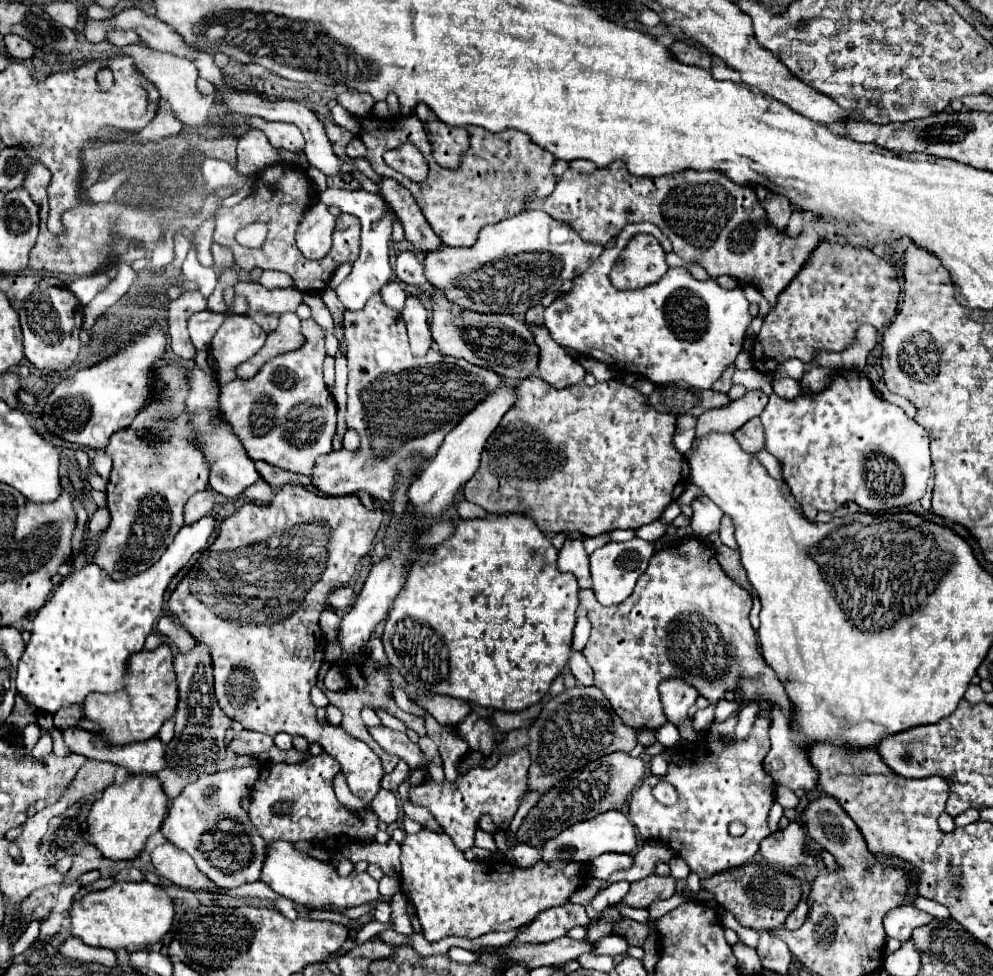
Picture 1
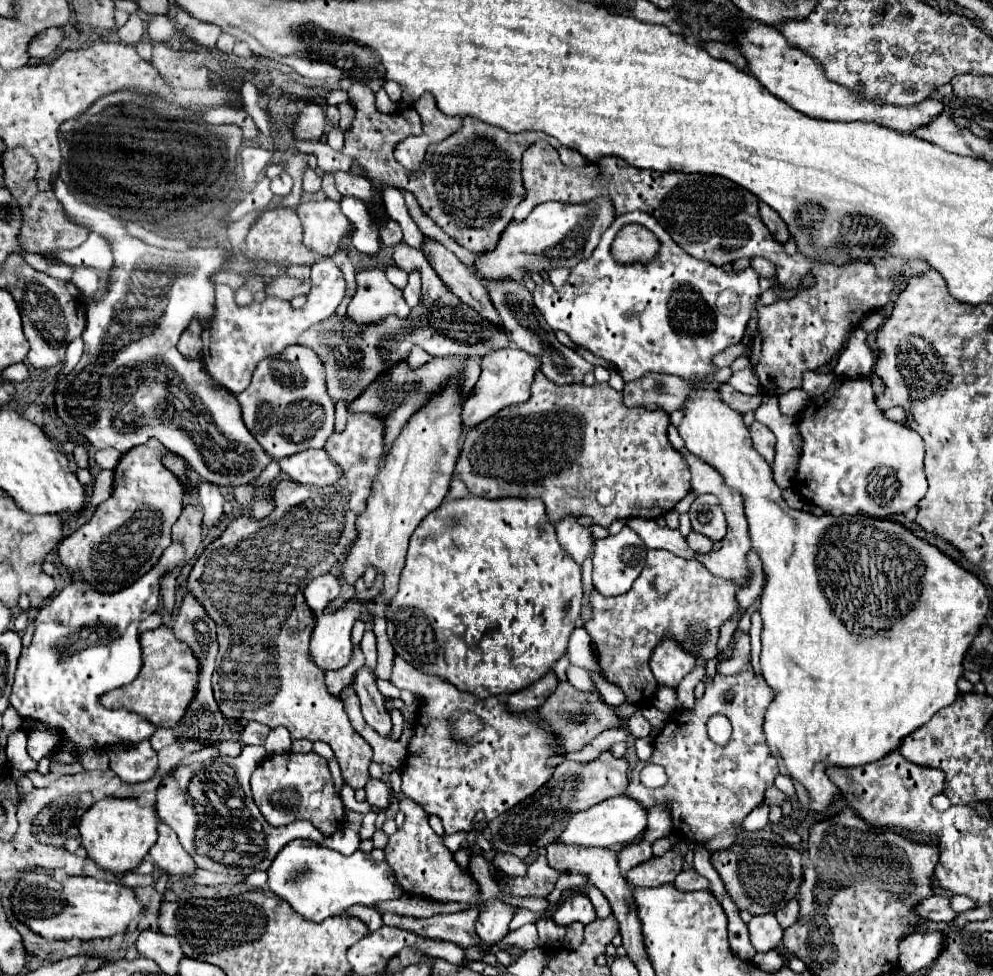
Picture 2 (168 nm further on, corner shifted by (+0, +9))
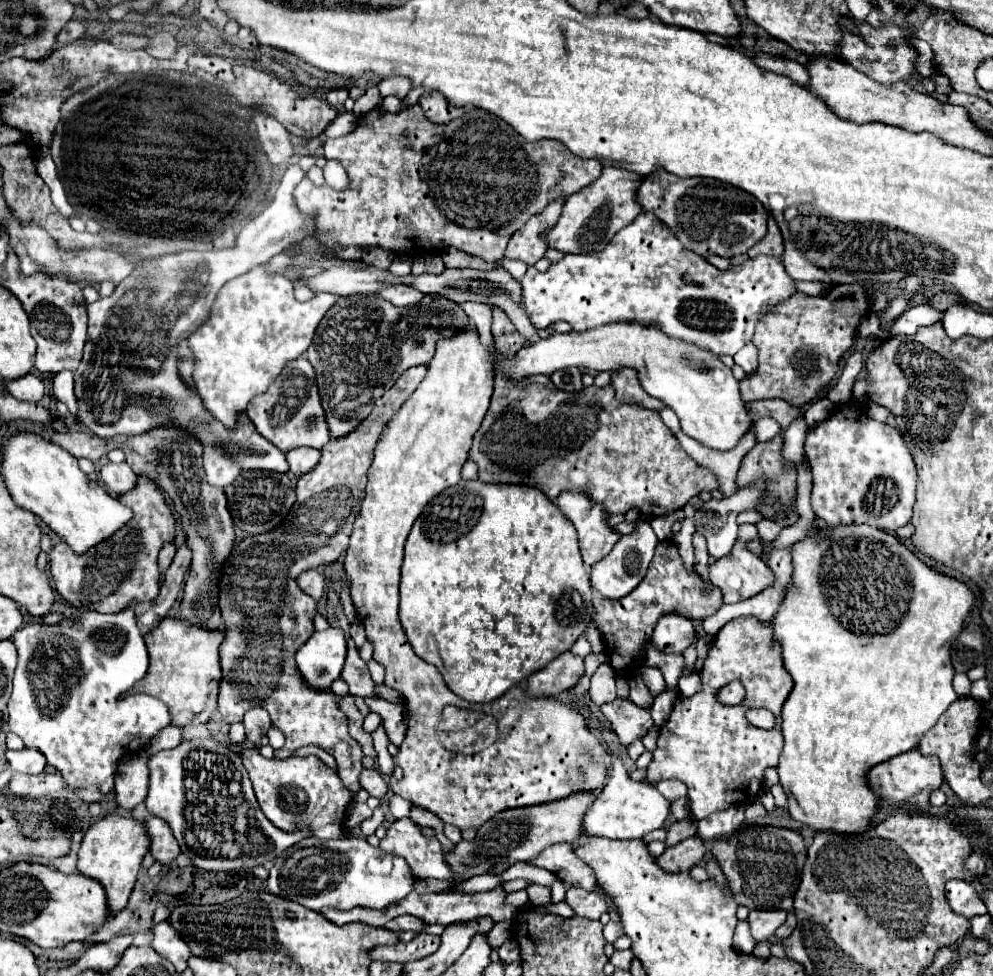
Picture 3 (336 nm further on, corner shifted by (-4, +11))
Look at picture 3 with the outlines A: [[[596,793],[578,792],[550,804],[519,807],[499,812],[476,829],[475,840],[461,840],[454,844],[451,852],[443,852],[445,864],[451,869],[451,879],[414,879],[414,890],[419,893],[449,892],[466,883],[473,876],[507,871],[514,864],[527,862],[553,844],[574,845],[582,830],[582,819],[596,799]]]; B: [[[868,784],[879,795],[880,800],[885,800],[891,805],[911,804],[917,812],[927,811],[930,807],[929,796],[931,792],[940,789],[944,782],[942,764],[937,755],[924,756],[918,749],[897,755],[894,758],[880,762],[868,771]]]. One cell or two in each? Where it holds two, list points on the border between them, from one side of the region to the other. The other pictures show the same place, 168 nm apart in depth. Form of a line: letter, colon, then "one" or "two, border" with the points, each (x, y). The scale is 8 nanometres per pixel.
A: one
B: one

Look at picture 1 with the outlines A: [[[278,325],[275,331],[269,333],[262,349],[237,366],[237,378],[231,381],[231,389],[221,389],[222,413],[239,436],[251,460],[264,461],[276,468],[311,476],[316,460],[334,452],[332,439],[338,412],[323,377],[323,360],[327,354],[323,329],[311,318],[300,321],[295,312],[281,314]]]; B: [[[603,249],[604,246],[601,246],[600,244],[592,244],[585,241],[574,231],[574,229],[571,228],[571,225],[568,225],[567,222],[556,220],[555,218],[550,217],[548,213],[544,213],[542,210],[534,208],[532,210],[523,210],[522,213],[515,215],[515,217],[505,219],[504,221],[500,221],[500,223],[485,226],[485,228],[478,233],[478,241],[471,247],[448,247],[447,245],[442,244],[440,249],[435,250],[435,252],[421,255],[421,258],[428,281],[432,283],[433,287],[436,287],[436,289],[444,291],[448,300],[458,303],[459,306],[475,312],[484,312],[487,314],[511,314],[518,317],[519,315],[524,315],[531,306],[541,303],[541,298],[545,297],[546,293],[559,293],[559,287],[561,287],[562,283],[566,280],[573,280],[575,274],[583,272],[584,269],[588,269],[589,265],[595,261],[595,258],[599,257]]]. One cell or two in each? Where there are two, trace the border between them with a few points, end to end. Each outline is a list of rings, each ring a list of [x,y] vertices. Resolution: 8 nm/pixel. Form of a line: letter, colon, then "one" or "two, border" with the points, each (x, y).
A: two, border (301, 321), (299, 325), (305, 338), (301, 346), (272, 357), (252, 377), (237, 378)
B: one

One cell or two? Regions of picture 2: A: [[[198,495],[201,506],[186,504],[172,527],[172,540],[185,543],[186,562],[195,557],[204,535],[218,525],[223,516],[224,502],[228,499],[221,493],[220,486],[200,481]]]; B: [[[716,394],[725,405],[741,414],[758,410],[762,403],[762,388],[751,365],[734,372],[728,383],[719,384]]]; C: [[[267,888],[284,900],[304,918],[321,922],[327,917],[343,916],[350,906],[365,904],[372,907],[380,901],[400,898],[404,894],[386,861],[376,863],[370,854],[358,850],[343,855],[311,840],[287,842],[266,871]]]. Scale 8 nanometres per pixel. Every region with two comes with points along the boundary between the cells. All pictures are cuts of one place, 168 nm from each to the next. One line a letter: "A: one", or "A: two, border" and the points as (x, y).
A: two, border (201, 506), (200, 529), (203, 535)
B: two, border (728, 384), (743, 393), (759, 393), (761, 395)
C: one

